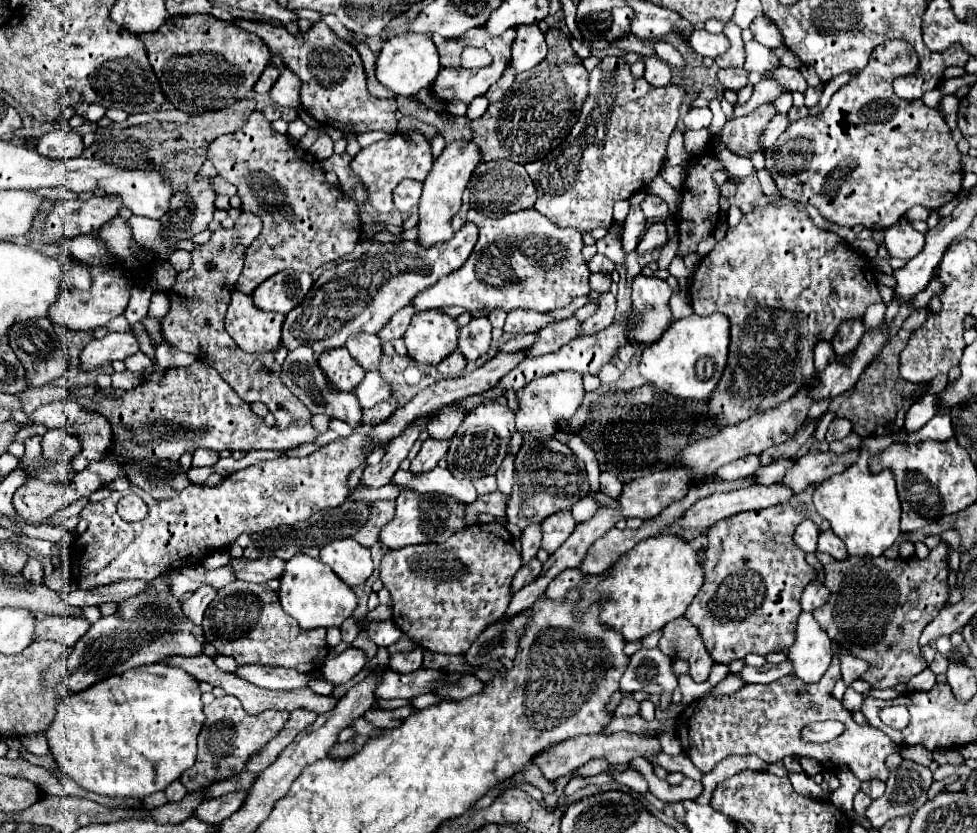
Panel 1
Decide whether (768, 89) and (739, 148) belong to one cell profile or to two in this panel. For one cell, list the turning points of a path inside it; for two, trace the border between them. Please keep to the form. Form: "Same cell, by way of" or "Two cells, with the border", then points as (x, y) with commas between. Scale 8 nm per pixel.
Two cells, with the border (733, 120), (752, 114), (763, 103), (771, 103)

